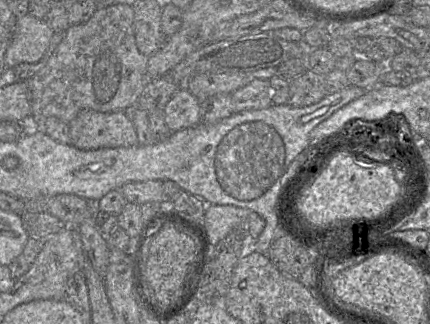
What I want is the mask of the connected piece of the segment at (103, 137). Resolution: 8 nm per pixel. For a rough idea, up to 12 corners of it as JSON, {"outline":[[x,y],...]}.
{"outline":[[81,111],[69,124],[81,150],[134,146],[124,111]]}

